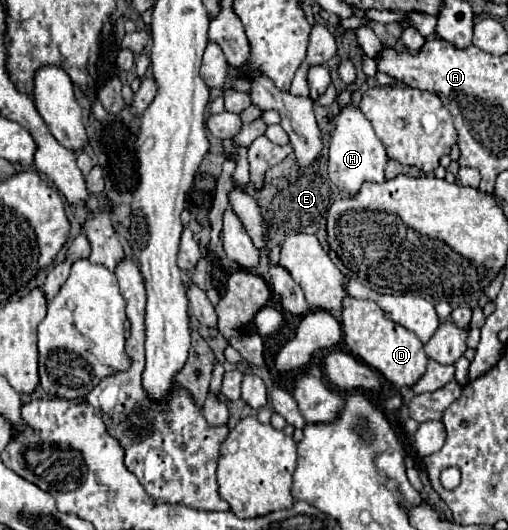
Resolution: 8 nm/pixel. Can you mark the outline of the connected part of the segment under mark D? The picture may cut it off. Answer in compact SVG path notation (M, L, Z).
M352 296L344 300L342 334L350 352L362 358L370 368L380 372L396 388L414 386L418 378L426 372L428 358L424 354L424 344L418 340L414 332L390 322L372 300L358 300Z

